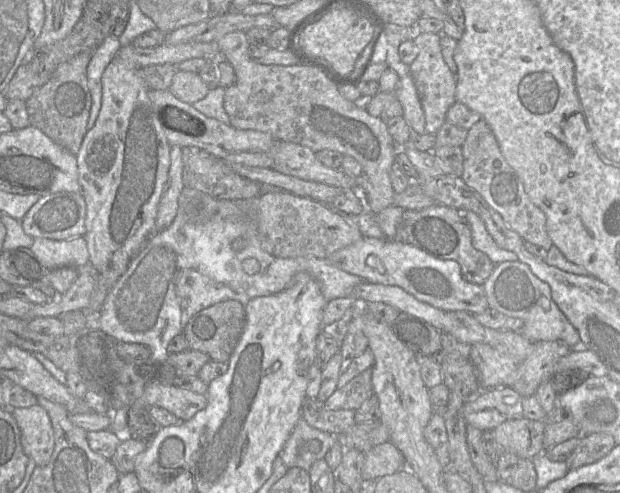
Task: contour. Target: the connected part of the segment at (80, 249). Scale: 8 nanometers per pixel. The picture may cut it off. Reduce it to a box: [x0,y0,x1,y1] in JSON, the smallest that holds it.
[30,236,89,270]

